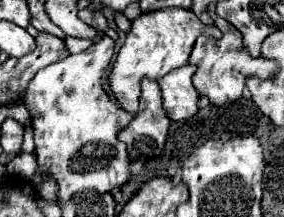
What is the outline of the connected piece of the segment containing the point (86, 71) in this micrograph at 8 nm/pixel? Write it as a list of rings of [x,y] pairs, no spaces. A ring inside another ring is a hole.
[[[103,36],[101,40],[93,42],[85,52],[69,54],[67,58],[43,68],[35,74],[35,78],[29,82],[29,88],[23,96],[23,104],[29,110],[31,126],[35,132],[35,158],[37,158],[37,172],[31,178],[31,186],[35,190],[41,190],[43,182],[47,178],[57,182],[57,200],[71,200],[75,194],[83,190],[97,190],[97,192],[111,192],[113,188],[123,186],[129,180],[129,156],[125,150],[125,144],[117,140],[117,134],[121,128],[125,128],[133,114],[123,110],[103,88],[103,76],[109,70],[111,58],[115,54],[113,50],[115,42],[109,36]]]

